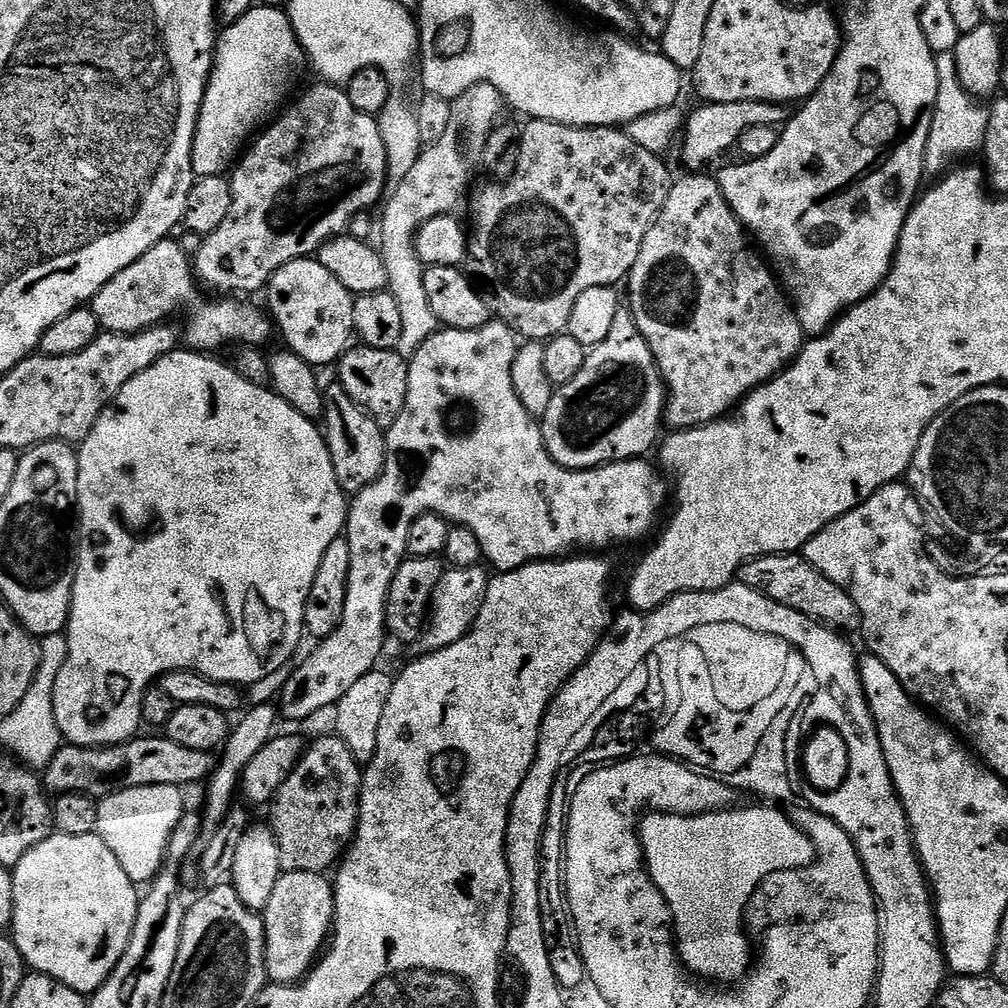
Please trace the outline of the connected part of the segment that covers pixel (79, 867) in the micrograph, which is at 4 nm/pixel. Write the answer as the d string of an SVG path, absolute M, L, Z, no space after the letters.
M95 832L77 836L53 834L46 842L38 842L11 873L14 910L10 939L25 965L32 972L40 972L70 986L75 992L98 991L110 978L114 966L118 966L122 954L126 954L141 898L137 884L126 878L126 870L122 870L110 846Z

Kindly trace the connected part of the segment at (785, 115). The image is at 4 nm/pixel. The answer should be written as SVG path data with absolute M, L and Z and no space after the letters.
M751 100L750 102L722 102L721 104L709 104L707 102L699 105L691 113L687 113L682 129L682 139L678 144L678 152L680 148L680 160L685 164L687 171L692 174L699 173L707 164L715 162L719 156L724 156L728 151L736 148L738 138L742 138L742 134L746 134L746 130L750 130L750 126L766 126L769 124L772 128L779 129L788 123L790 112L783 104L771 104L765 100Z

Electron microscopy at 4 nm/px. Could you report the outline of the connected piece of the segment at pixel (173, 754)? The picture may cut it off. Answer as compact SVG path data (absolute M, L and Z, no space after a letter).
M163 734L144 735L105 748L83 748L65 743L43 769L45 789L52 794L73 792L93 798L112 796L115 792L138 786L174 786L184 790L187 784L203 785L216 767L217 757L213 753L178 746L178 742L170 742Z

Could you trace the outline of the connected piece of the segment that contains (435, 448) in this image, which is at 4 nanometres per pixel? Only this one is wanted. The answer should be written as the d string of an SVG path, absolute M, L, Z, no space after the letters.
M490 322L478 330L454 330L453 328L439 330L433 333L408 361L406 406L402 406L402 414L398 414L392 427L387 429L384 470L380 473L380 478L376 483L355 493L350 500L346 525L346 539L350 546L350 578L346 590L346 610L342 610L342 622L338 626L338 630L334 630L334 634L319 641L315 645L316 649L300 665L292 668L290 682L286 682L286 686L280 691L278 697L278 712L283 719L285 716L288 720L308 720L311 716L318 715L323 708L331 709L342 698L342 694L346 694L346 690L350 690L350 686L354 686L354 682L358 682L358 678L362 678L362 674L373 671L379 665L376 663L379 662L380 655L384 652L384 640L386 641L384 623L386 622L386 598L390 590L390 582L398 570L400 561L405 559L408 550L406 538L410 538L410 526L422 514L436 512L442 519L447 520L449 525L474 530L474 535L478 537L478 543L482 545L484 551L483 559L489 560L487 563L493 569L496 567L497 573L518 570L522 566L533 564L535 560L560 558L573 550L600 548L603 544L614 543L615 540L644 540L648 535L651 537L657 531L656 519L659 518L660 507L664 504L665 480L665 477L658 471L657 465L655 463L647 464L649 462L647 459L637 458L635 460L615 460L613 464L601 464L599 468L583 470L563 468L546 450L544 434L537 417L532 416L526 410L526 406L522 406L522 402L518 402L518 394L514 394L510 366L514 366L514 354L517 347L518 337L509 324Z

